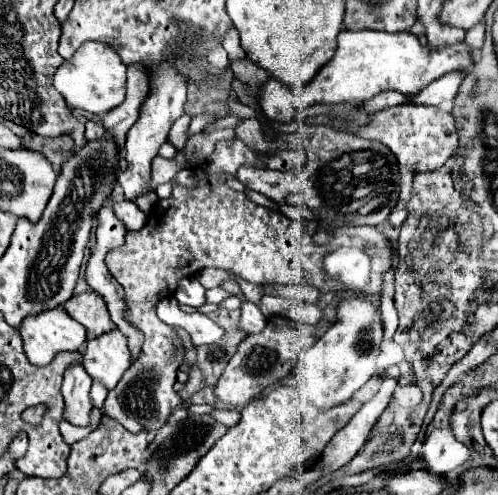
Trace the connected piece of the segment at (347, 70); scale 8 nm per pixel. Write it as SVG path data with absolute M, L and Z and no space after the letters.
M340 30L338 34L338 48L336 54L326 66L318 70L318 74L302 88L286 86L276 78L266 80L266 88L262 88L262 100L260 106L268 120L272 122L292 122L304 108L310 108L312 104L362 104L364 100L370 100L372 96L396 90L406 96L418 94L422 88L426 88L432 80L440 78L446 72L452 70L466 70L472 64L472 58L468 54L466 44L454 44L446 48L430 48L422 46L418 36L410 32L378 32L378 30Z

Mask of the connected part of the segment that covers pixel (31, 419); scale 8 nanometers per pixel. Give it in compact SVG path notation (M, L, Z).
M38 404L38 406L30 406L26 408L26 412L22 412L22 420L26 420L32 426L38 426L42 422L42 416L46 414L46 404Z

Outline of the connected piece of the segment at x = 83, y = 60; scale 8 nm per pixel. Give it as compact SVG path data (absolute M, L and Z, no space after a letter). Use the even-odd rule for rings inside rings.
M88 41L80 46L70 60L54 72L54 88L64 96L70 108L82 108L92 114L104 114L118 106L126 94L126 64L102 42Z

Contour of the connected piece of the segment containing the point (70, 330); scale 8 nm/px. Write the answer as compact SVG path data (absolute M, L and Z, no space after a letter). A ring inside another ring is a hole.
M62 308L26 316L18 332L28 360L36 366L46 366L60 350L82 350L86 342L86 328L72 320Z

